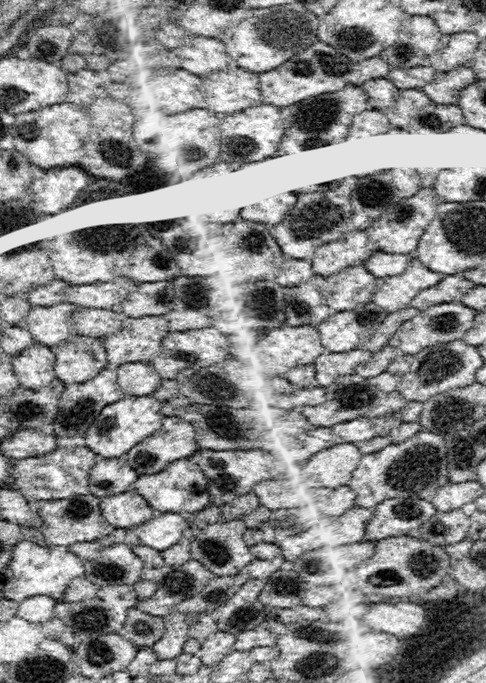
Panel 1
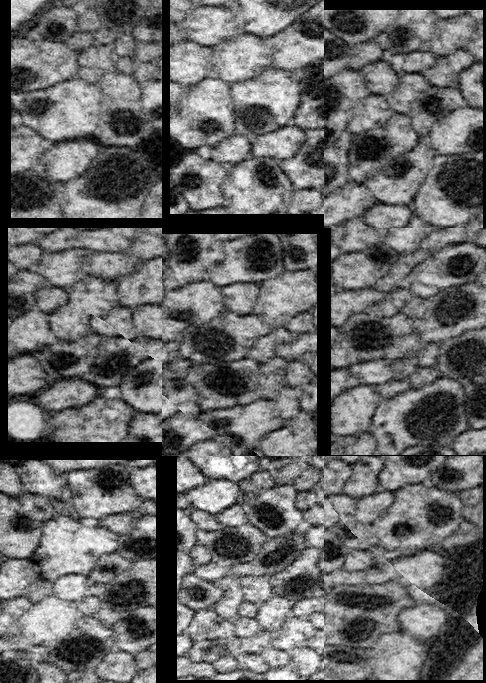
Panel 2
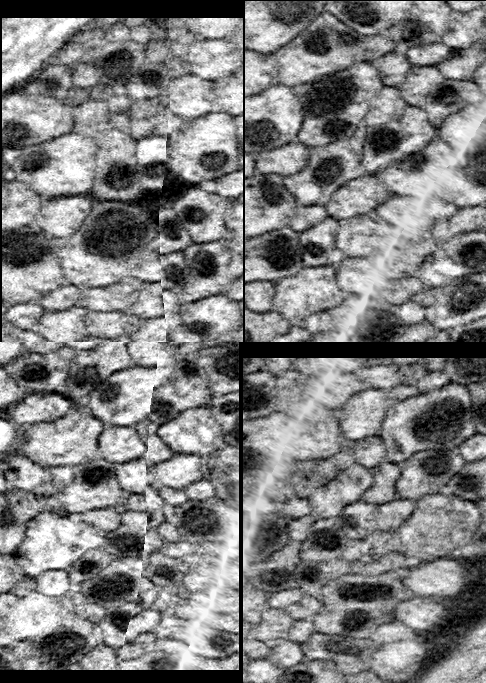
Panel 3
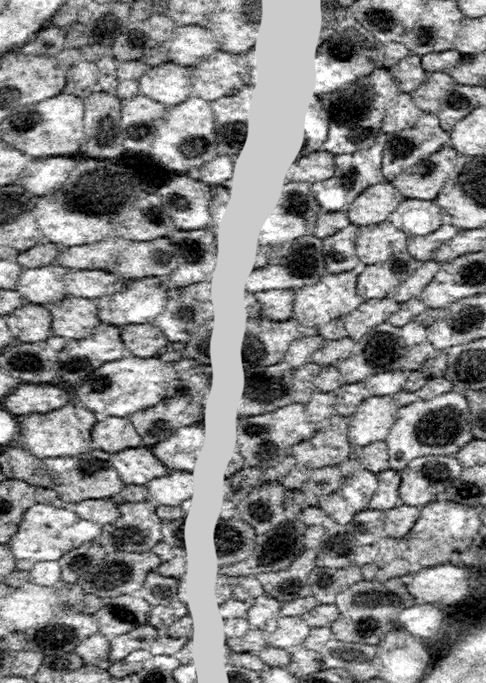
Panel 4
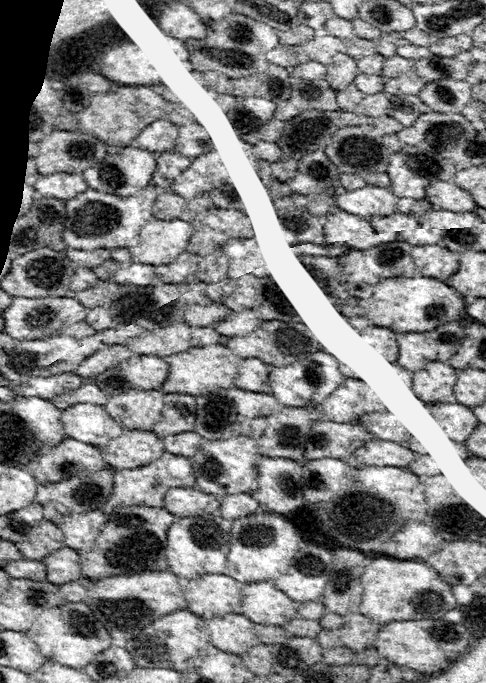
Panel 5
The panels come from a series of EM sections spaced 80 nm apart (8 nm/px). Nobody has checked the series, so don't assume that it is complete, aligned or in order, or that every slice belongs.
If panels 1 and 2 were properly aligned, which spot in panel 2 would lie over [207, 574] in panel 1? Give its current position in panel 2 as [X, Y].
[262, 538]

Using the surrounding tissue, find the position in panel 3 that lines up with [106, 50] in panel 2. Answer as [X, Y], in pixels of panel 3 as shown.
[103, 106]

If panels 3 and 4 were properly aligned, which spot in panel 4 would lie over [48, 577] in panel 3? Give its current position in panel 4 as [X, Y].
[42, 568]

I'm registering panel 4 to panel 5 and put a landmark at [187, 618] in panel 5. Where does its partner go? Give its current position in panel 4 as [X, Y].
[234, 46]

